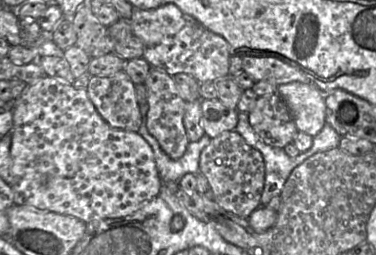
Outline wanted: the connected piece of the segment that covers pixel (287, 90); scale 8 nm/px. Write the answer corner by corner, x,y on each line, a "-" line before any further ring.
311,81
277,86
277,93
288,105
298,131
316,136
326,124
325,93

